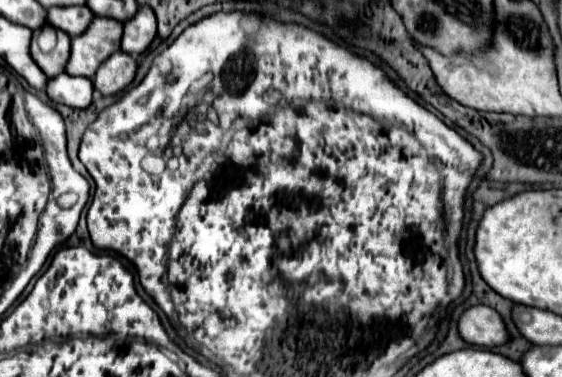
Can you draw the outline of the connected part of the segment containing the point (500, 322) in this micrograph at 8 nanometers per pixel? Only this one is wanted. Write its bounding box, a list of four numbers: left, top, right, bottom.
[458,305,510,349]

